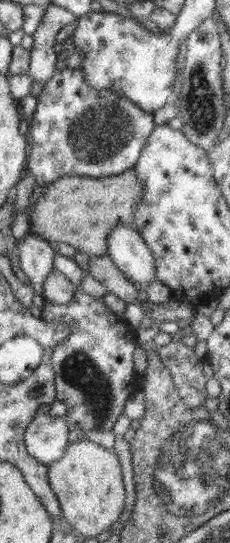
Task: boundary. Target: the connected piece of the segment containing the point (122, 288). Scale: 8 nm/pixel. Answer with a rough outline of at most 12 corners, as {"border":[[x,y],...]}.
{"border":[[108,255],[89,257],[90,274],[127,305],[139,291]]}

